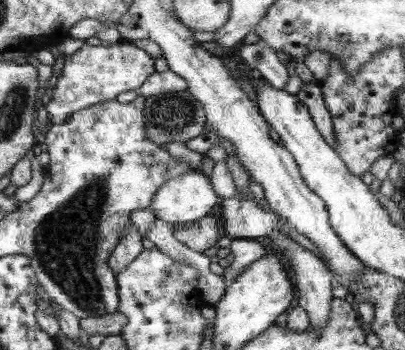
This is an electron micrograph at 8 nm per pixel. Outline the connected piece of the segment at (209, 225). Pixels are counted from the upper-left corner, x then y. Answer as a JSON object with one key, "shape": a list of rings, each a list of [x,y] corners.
{"shape":[[[212,215],[190,224],[174,226],[173,232],[182,244],[200,253],[214,246],[222,236],[219,220]]]}

